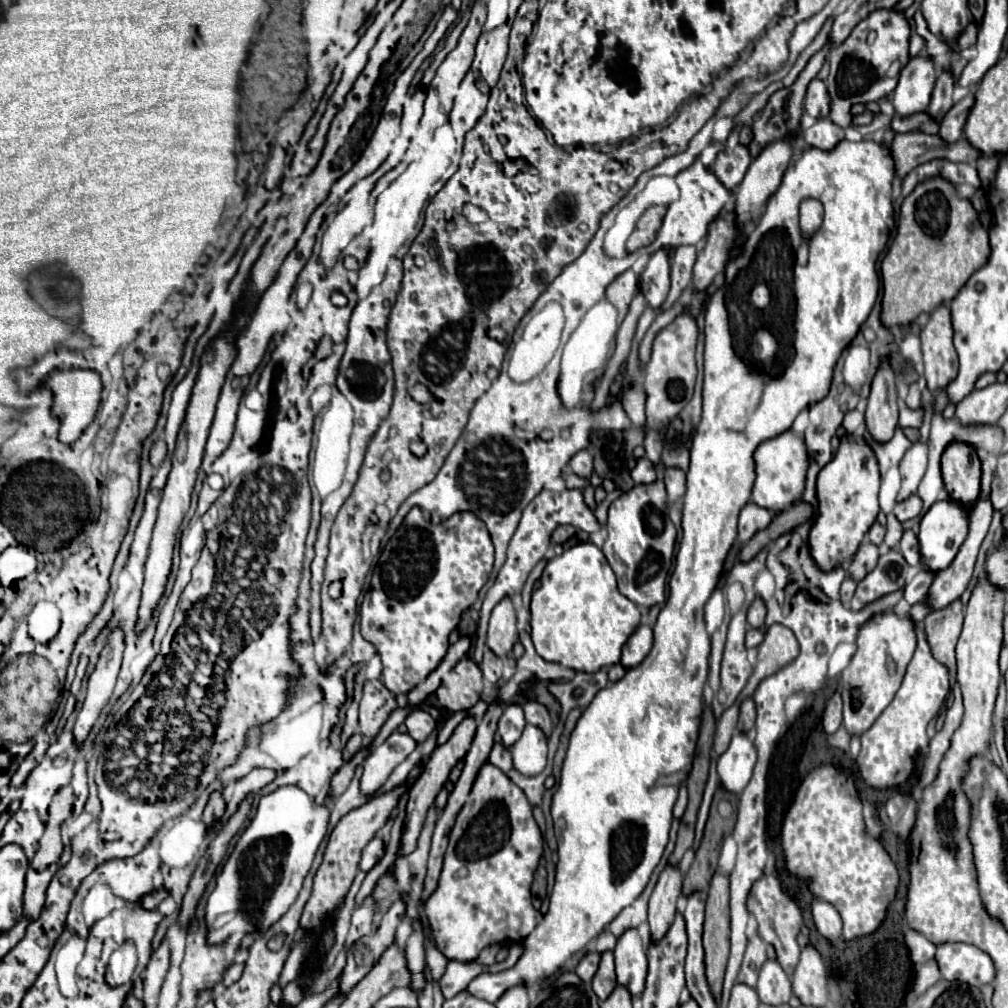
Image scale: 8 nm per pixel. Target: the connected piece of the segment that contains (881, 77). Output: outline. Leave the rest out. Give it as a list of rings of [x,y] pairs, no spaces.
[[[878,9],[878,11],[870,11],[842,43],[832,47],[828,55],[830,71],[826,77],[826,85],[832,97],[830,119],[834,119],[834,123],[838,123],[840,127],[848,127],[852,121],[848,109],[854,103],[878,101],[896,89],[900,75],[886,75],[886,73],[896,61],[900,63],[900,67],[904,67],[910,61],[910,53],[908,53],[910,33],[912,29],[904,11]]]

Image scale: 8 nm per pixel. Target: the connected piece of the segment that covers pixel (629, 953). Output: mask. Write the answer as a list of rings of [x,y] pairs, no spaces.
[[[626,929],[618,937],[618,943],[614,947],[614,957],[616,957],[617,983],[624,985],[632,995],[642,993],[648,961],[638,929]]]

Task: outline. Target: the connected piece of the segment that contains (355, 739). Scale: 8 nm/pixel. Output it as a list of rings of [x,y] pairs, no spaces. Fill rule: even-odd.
[[[352,735],[350,739],[348,739],[348,743],[346,743],[346,749],[344,749],[344,761],[348,761],[358,749],[362,747],[362,735]]]

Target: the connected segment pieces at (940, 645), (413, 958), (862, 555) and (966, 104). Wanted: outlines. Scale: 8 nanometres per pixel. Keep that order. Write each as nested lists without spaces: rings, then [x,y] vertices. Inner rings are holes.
[[[962,601],[950,603],[942,611],[932,611],[924,619],[924,629],[928,643],[934,651],[934,657],[950,669],[950,677],[956,677],[956,643],[962,633],[964,623],[964,605]]]
[[[420,921],[414,923],[414,933],[406,941],[406,959],[408,967],[414,975],[412,979],[412,989],[420,991],[426,981],[426,963],[424,963],[424,935],[422,935],[422,925]]]
[[[864,541],[858,547],[848,571],[856,581],[860,581],[860,579],[866,577],[866,573],[870,573],[876,567],[876,561],[878,561],[878,547],[870,541]]]
[[[968,95],[962,101],[958,101],[956,105],[952,105],[952,109],[944,115],[944,119],[940,121],[940,131],[938,131],[938,137],[942,141],[946,141],[946,143],[960,141],[962,129],[966,123],[966,115],[968,115],[972,103],[974,103],[974,95]]]

